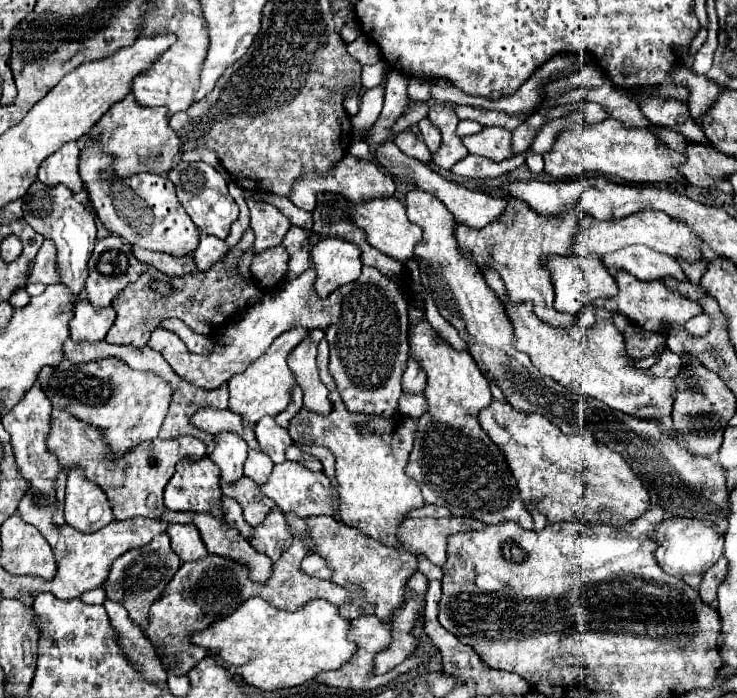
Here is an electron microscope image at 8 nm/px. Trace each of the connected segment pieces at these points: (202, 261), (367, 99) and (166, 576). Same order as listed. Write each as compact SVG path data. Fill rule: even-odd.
M201 235L199 247L193 253L197 269L199 271L211 269L211 265L215 265L215 261L221 261L227 255L227 251L229 249L227 249L225 241L217 241L217 237L211 237L211 235Z
M387 79L381 81L379 89L367 89L361 95L361 105L359 105L359 113L355 117L351 117L353 129L361 129L367 131L379 117L381 109L383 109L383 99L385 99L385 83Z
M159 533L145 547L131 549L131 551L123 553L117 561L113 561L111 569L109 569L109 577L103 583L103 589L107 593L107 599L111 599L111 601L115 601L127 609L129 619L133 623L147 629L147 625L149 625L147 613L149 613L151 603L159 597L159 593L173 579L173 575L177 573L179 567L181 567L181 559L173 553L167 533Z

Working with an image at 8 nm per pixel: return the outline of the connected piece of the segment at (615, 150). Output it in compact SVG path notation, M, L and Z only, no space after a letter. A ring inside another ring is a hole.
M583 109L571 111L571 123L563 129L551 151L543 155L545 159L545 173L553 177L575 177L583 171L599 171L599 173L613 173L625 181L633 182L641 187L667 187L666 179L680 177L675 168L685 161L683 155L667 149L663 141L659 141L653 133L641 129L627 129L617 119L605 119L601 123L587 123L583 117ZM671 165L670 167L666 167ZM660 173L665 175L665 182L660 178ZM665 173L665 174L664 174Z

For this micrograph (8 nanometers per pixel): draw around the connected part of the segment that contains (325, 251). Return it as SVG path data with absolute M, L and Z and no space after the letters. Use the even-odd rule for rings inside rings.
M321 239L311 249L311 261L317 271L317 297L329 297L331 291L355 281L361 273L361 251L351 241Z

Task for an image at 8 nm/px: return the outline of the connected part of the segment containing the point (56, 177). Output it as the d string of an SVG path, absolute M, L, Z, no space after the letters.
M65 143L63 149L47 157L39 167L39 181L45 185L67 185L71 193L83 191L83 179L79 175L79 145Z

